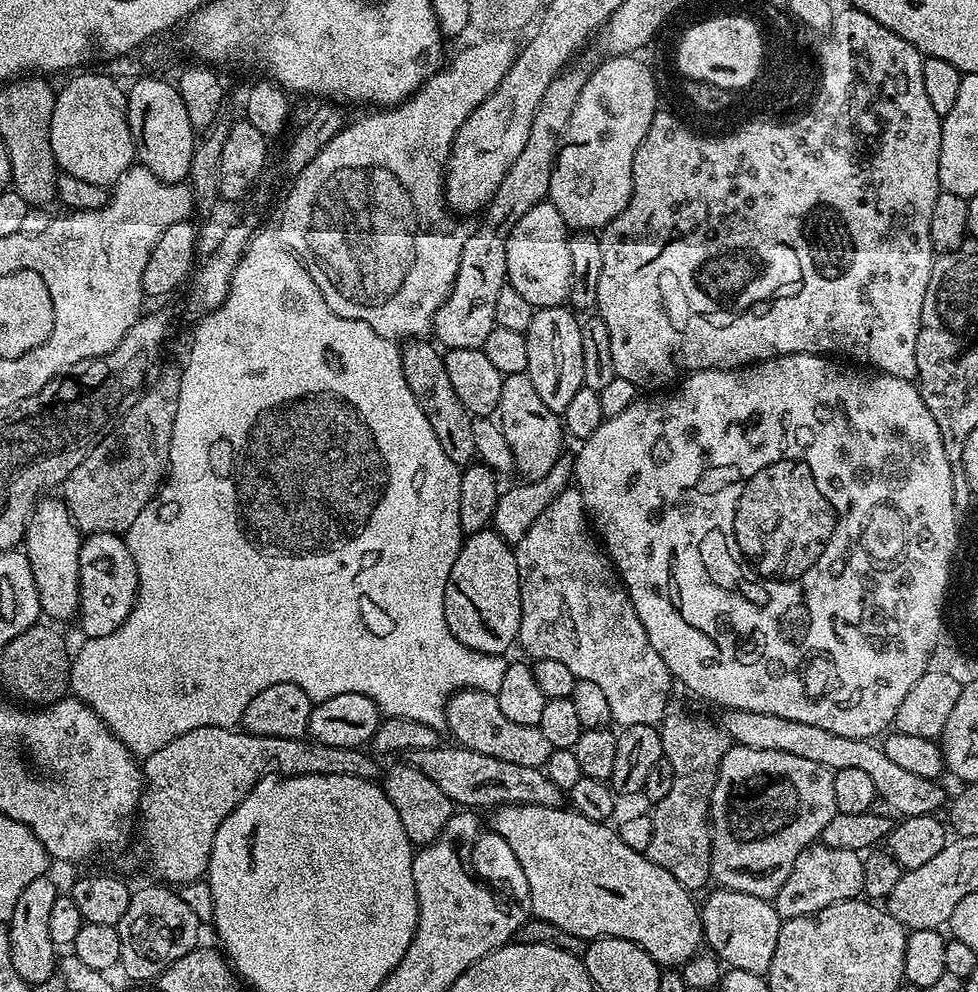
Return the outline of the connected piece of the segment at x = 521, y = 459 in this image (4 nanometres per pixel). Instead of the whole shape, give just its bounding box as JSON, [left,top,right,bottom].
[497,373,566,482]

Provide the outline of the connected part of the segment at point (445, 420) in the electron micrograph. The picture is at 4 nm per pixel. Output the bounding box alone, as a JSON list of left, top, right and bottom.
[401,338,477,466]

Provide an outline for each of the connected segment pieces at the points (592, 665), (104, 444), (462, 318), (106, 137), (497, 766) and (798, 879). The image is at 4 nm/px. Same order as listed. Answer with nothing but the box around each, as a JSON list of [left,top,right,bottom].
[[514,486,674,728],[62,370,181,535],[432,67,589,349],[50,70,137,186],[406,746,565,810],[774,842,864,920]]

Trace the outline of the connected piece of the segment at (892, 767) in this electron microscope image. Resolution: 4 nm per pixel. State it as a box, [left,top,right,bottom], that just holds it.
[723,710,946,817]

